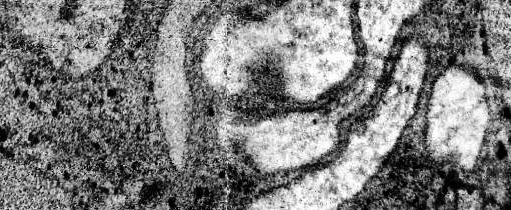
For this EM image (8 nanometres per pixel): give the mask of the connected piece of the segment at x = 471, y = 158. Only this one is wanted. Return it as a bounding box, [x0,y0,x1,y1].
[424,64,490,172]

